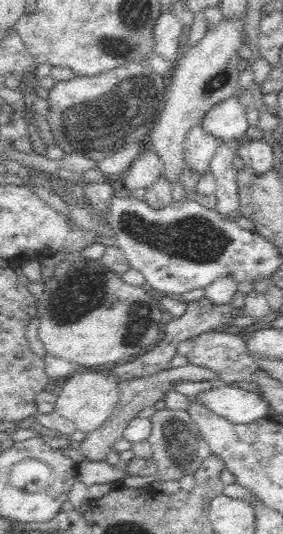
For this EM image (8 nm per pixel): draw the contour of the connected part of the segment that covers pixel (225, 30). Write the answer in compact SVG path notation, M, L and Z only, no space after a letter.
M223 18L217 25L209 28L204 37L192 48L188 48L183 51L180 57L176 60L176 68L171 80L168 81L168 89L166 96L166 103L162 110L159 110L159 116L157 122L153 126L153 129L148 133L146 139L146 147L155 151L155 154L159 156L159 160L163 161L165 169L163 175L167 179L169 184L173 185L179 180L182 175L183 169L186 169L184 160L184 143L187 133L190 129L199 125L202 122L206 113L215 105L219 105L223 100L228 97L233 97L237 93L237 87L241 87L240 84L240 71L239 71L239 49L244 45L241 42L241 37L245 32L245 20L241 18Z

